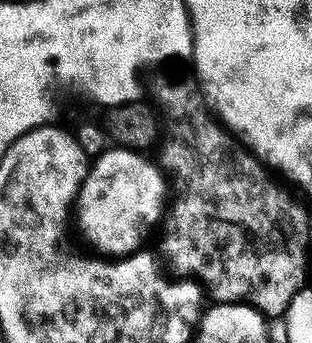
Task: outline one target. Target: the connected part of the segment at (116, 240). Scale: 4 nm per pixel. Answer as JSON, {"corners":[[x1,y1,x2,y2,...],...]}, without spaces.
{"corners":[[123,147,105,148,100,158,91,162,86,179,80,185,80,194,76,197,74,219,80,223,85,237,104,255,127,255,141,248,140,237,148,233,148,229,157,228,158,222,166,213,166,177,161,166,152,161,143,152]]}

